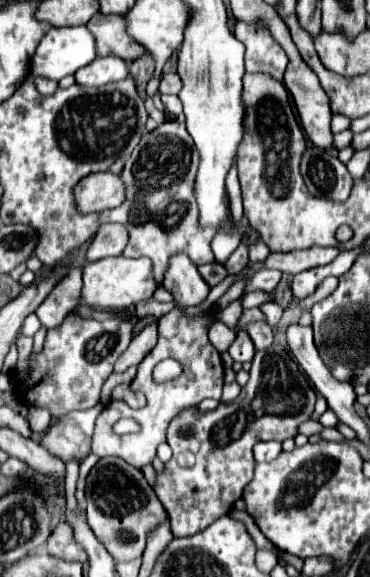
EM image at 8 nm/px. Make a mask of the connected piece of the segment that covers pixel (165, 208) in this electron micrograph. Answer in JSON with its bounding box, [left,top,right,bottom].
[99,121,217,283]

